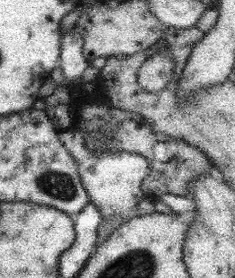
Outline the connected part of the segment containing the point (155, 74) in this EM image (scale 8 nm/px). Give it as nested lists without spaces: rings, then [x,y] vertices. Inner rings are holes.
[[[167,52],[148,54],[135,75],[139,86],[149,93],[160,92],[173,77],[173,60]]]

